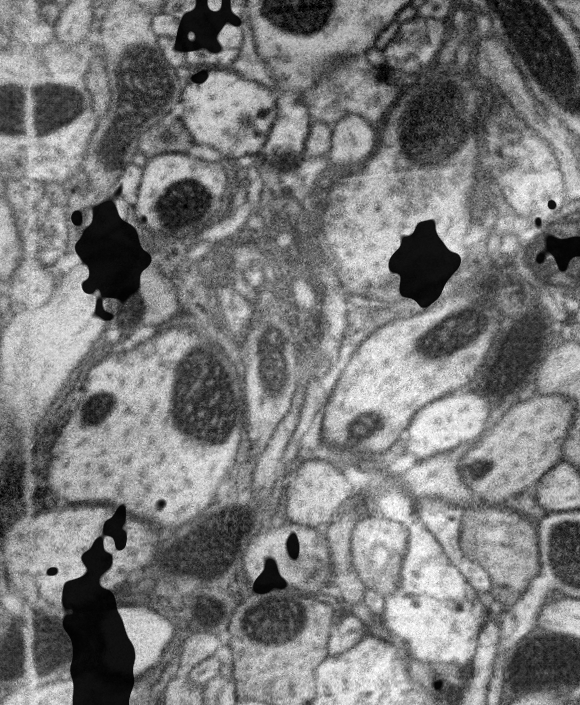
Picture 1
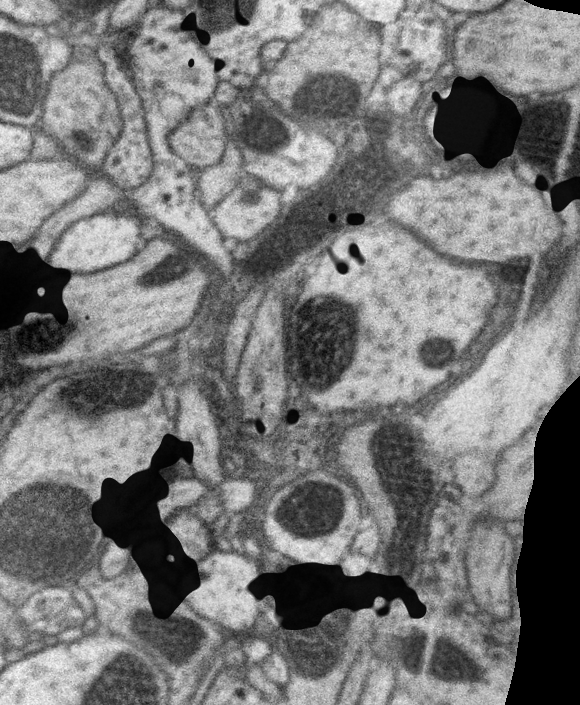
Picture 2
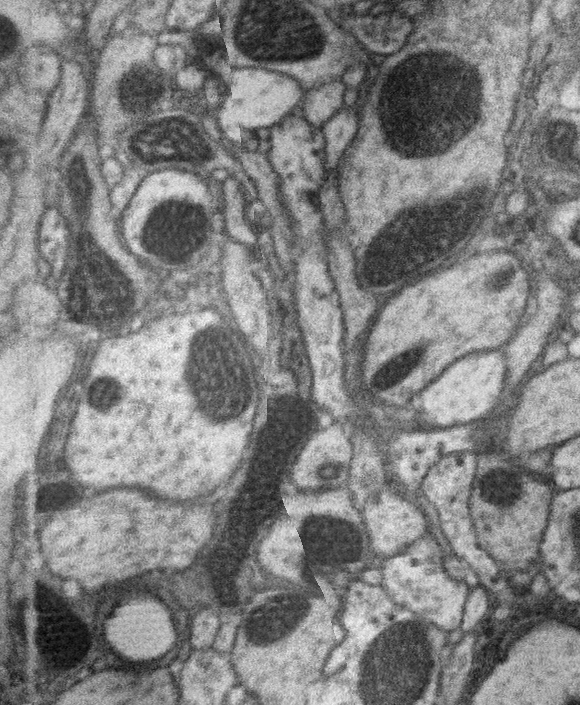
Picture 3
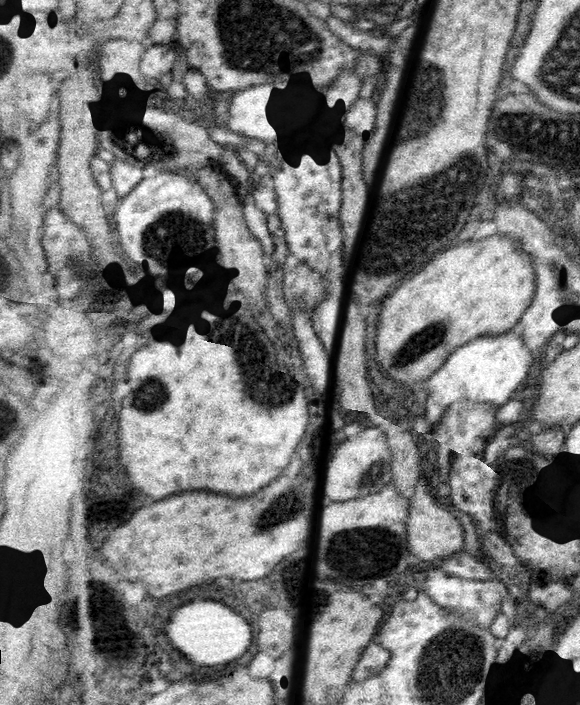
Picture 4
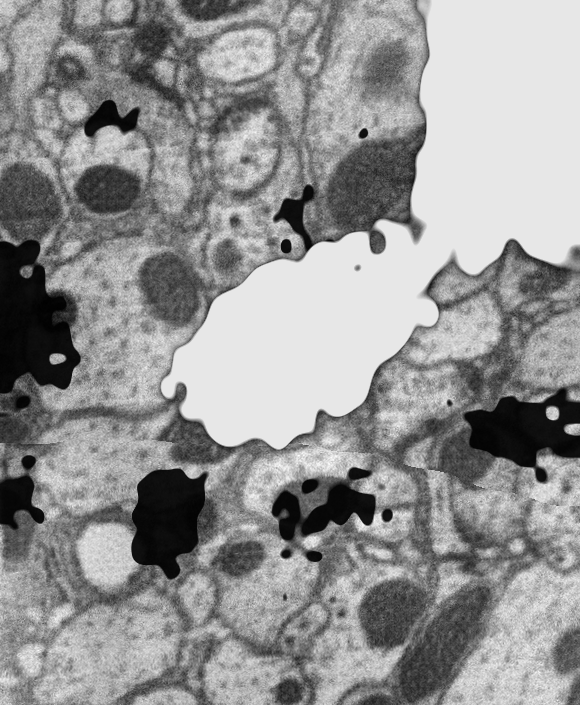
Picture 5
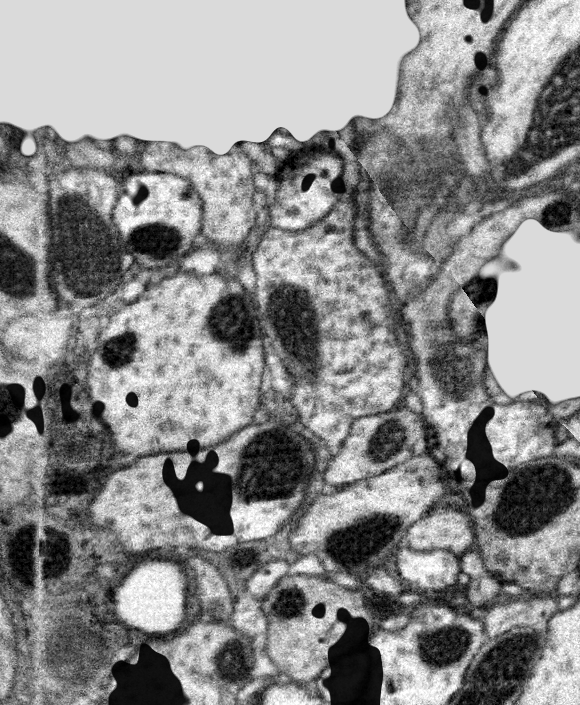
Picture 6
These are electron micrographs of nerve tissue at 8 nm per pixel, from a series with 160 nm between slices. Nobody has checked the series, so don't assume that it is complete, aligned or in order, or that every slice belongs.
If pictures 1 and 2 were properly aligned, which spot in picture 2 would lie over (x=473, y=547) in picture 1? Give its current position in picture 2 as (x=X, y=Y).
(x=117, y=108)

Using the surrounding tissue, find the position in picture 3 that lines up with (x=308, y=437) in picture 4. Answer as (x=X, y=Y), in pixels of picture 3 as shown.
(x=260, y=429)

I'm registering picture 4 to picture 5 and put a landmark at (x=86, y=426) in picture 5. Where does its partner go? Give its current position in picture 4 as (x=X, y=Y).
(x=193, y=493)

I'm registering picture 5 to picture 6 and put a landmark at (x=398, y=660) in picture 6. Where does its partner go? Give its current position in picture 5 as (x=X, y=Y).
(x=356, y=613)

